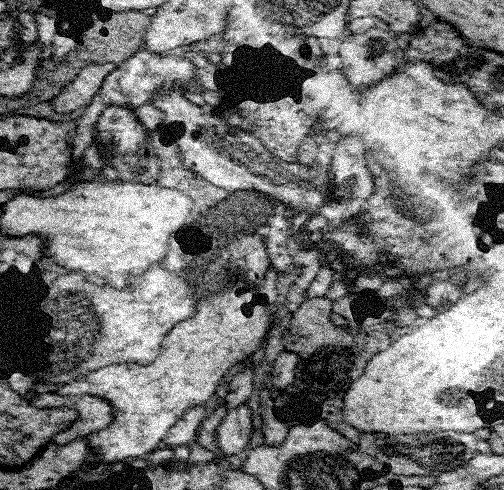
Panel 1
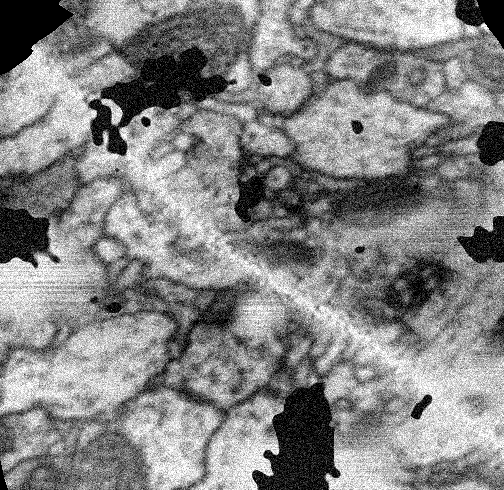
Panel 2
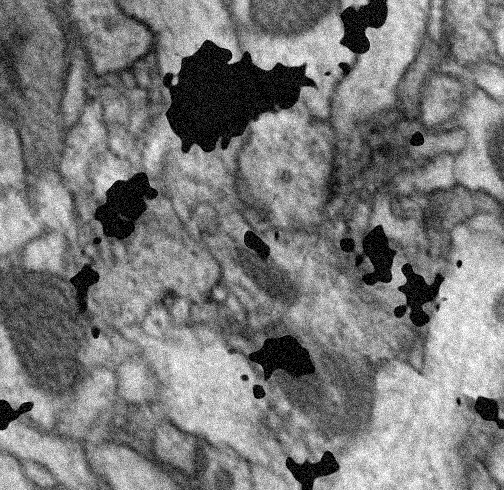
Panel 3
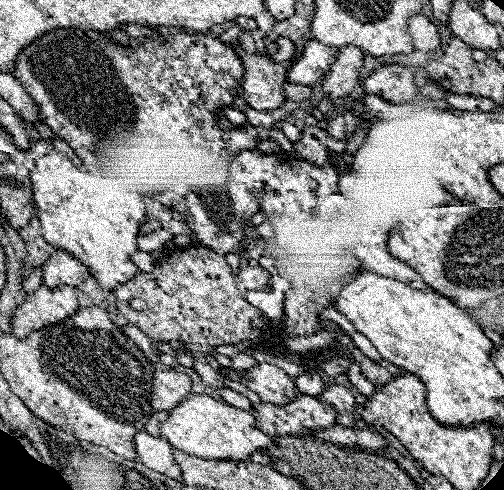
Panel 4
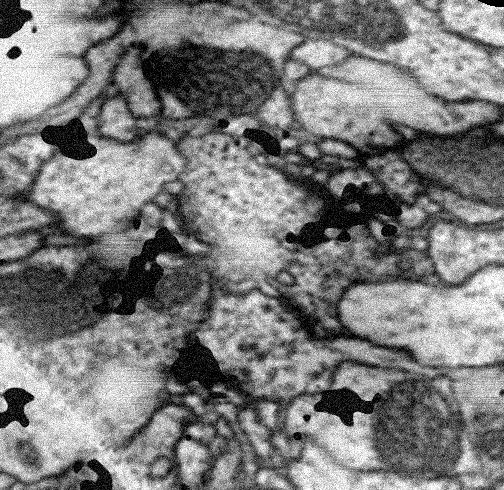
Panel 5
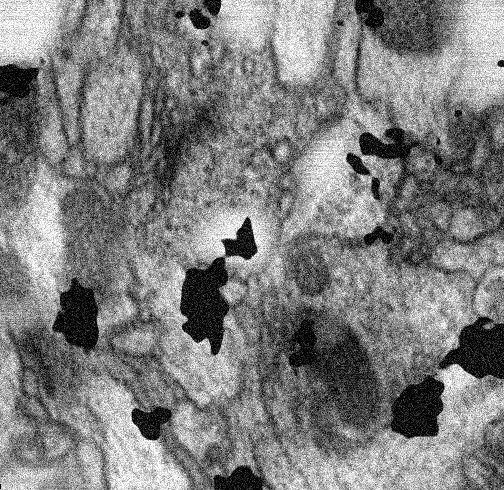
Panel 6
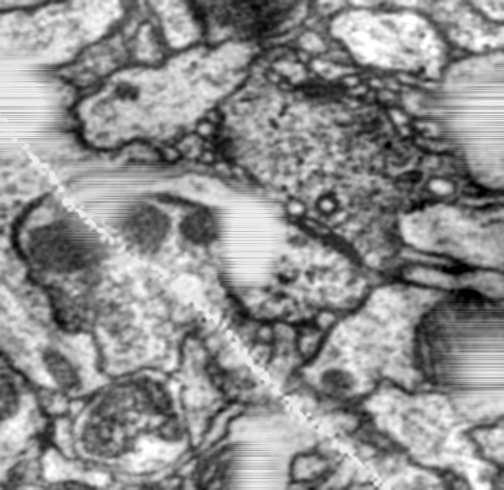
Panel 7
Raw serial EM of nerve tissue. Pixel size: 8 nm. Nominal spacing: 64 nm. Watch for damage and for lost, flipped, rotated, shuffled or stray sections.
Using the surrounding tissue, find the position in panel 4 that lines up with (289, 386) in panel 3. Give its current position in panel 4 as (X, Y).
(68, 110)

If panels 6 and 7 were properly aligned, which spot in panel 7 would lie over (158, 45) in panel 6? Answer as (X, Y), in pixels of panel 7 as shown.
(439, 87)

